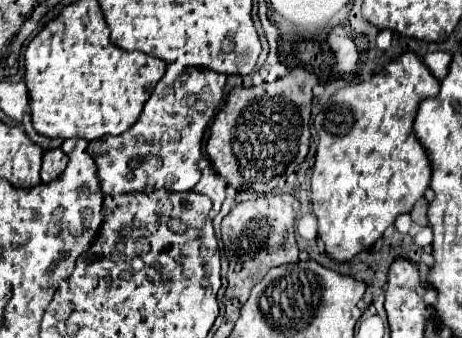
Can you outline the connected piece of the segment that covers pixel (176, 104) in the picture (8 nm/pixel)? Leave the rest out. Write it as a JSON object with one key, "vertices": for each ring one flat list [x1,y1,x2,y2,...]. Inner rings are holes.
{"vertices":[[169,66,167,72,165,72,165,76,157,82,157,86,155,86,153,94,149,96,149,100,145,102,139,120,133,124,133,128,129,128,129,132,123,132,121,136,103,136,101,140,91,140,91,142,89,142,89,154,91,154,91,158,95,160,97,176,99,176,99,180,101,180,103,192,105,192,105,194,123,194,123,192,151,192,151,190,161,190,161,188,163,188,163,190,169,190,169,192,189,192,189,190,193,190,193,186,195,186,195,184,199,182,199,178,201,178,199,162,201,162,201,158,203,158,203,152,201,152,201,148,203,148,203,136,205,136,205,130,207,130,209,122,211,122,211,120,215,118,215,114,217,114,219,102,223,102,225,80,227,80,225,74,213,72,213,70,209,70,209,68,185,68,185,70,179,74,179,72,173,72,173,66],[203,90,209,90,211,100,207,100,207,102,199,100,199,96,201,96]]}

